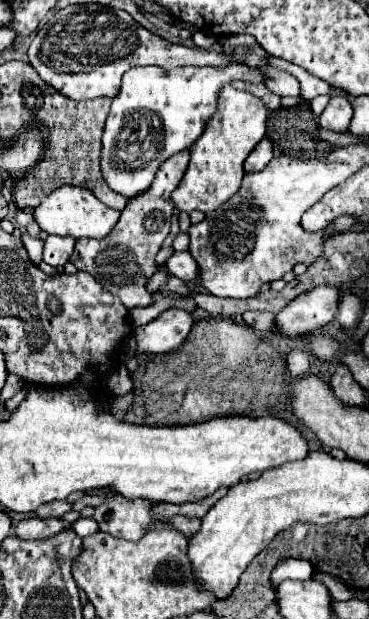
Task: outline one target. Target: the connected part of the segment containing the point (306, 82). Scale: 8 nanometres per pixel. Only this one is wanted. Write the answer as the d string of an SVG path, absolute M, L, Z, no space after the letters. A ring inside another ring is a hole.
M273 56L268 57L268 63L273 67L292 73L300 81L300 95L306 101L312 101L318 95L330 95L330 91L332 91L332 87L326 85L326 81L322 81L322 79L306 73L302 67L296 67L296 65L288 63L288 61Z

